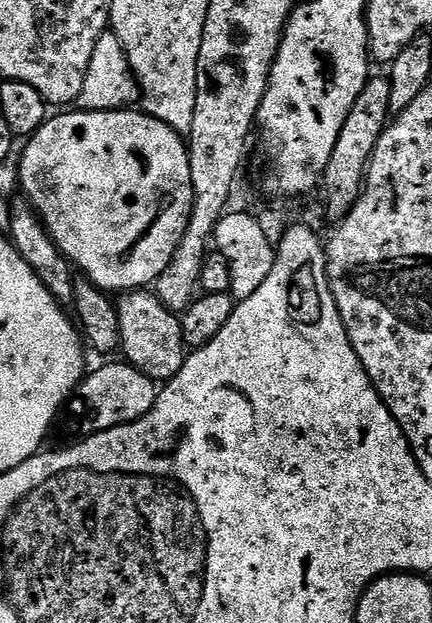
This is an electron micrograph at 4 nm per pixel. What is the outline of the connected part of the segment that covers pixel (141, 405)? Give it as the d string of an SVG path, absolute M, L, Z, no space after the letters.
M101 365L94 373L93 370L86 372L81 384L73 390L73 396L67 402L69 421L65 415L58 416L55 422L56 432L65 433L70 425L74 438L84 439L96 433L111 431L120 425L130 425L143 419L143 415L151 411L157 401L158 392L158 382L141 374L132 365Z

